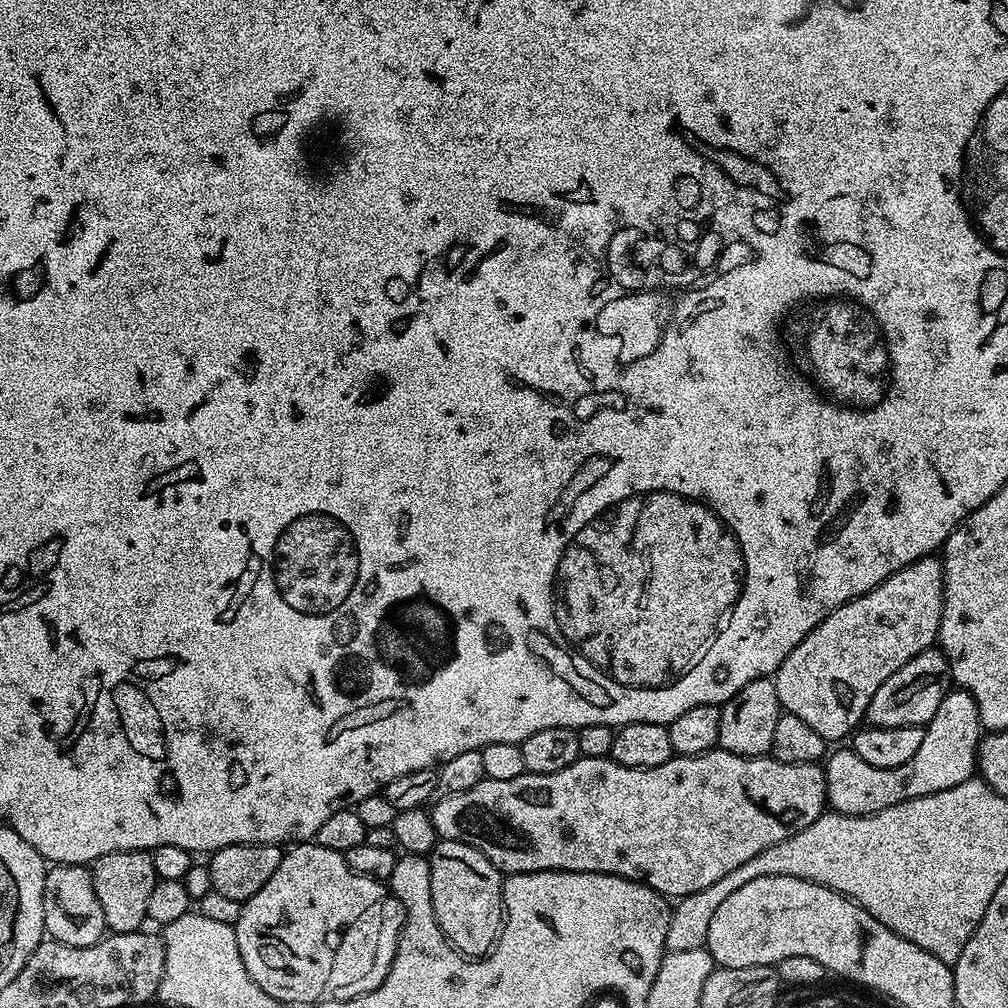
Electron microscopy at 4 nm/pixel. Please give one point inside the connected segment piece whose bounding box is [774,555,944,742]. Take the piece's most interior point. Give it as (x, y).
(828, 679)

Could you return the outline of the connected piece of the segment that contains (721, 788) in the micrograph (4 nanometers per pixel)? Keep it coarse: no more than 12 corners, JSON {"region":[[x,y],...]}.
{"region":[[581,756],[431,805],[501,873],[681,898],[824,815],[819,763]]}

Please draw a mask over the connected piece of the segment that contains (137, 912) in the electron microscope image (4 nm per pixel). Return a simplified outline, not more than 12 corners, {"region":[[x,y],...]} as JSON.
{"region":[[148,852],[102,854],[90,865],[112,932],[138,932],[157,877]]}

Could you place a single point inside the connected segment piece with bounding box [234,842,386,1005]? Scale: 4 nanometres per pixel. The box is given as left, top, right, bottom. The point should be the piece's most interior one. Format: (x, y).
(288, 933)

